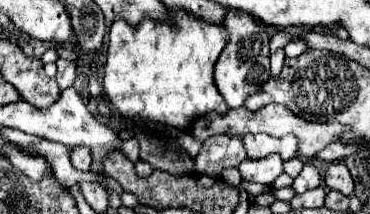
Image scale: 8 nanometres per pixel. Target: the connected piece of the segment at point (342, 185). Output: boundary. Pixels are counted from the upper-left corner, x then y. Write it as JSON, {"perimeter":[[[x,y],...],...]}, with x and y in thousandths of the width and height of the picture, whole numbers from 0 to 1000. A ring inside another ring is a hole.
{"perimeter":[[[892,766],[881,813],[876,813],[876,860],[892,888],[924,897],[930,916],[946,916],[951,888],[957,888],[951,822],[946,822],[946,804],[941,804],[941,785],[930,766]]]}

